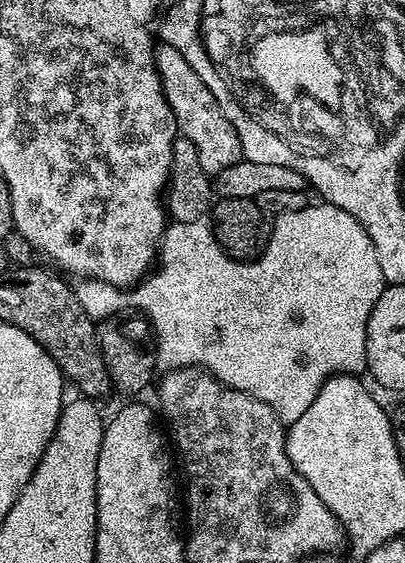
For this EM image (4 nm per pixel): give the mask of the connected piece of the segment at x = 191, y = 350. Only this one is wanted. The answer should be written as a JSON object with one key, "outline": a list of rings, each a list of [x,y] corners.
{"outline":[[[310,202],[303,210],[291,210],[279,214],[272,221],[269,233],[269,244],[265,253],[255,260],[232,260],[219,246],[213,236],[213,225],[208,219],[193,222],[173,222],[166,227],[165,237],[161,240],[159,263],[138,283],[130,287],[127,300],[177,300],[177,368],[204,368],[210,372],[220,384],[226,384],[240,392],[259,398],[276,414],[282,424],[294,424],[315,402],[317,391],[331,376],[342,374],[361,374],[367,368],[367,322],[371,318],[371,310],[375,302],[379,302],[379,294],[387,287],[383,270],[379,266],[377,248],[371,242],[367,230],[347,210],[339,210],[339,206],[324,202]]]}

